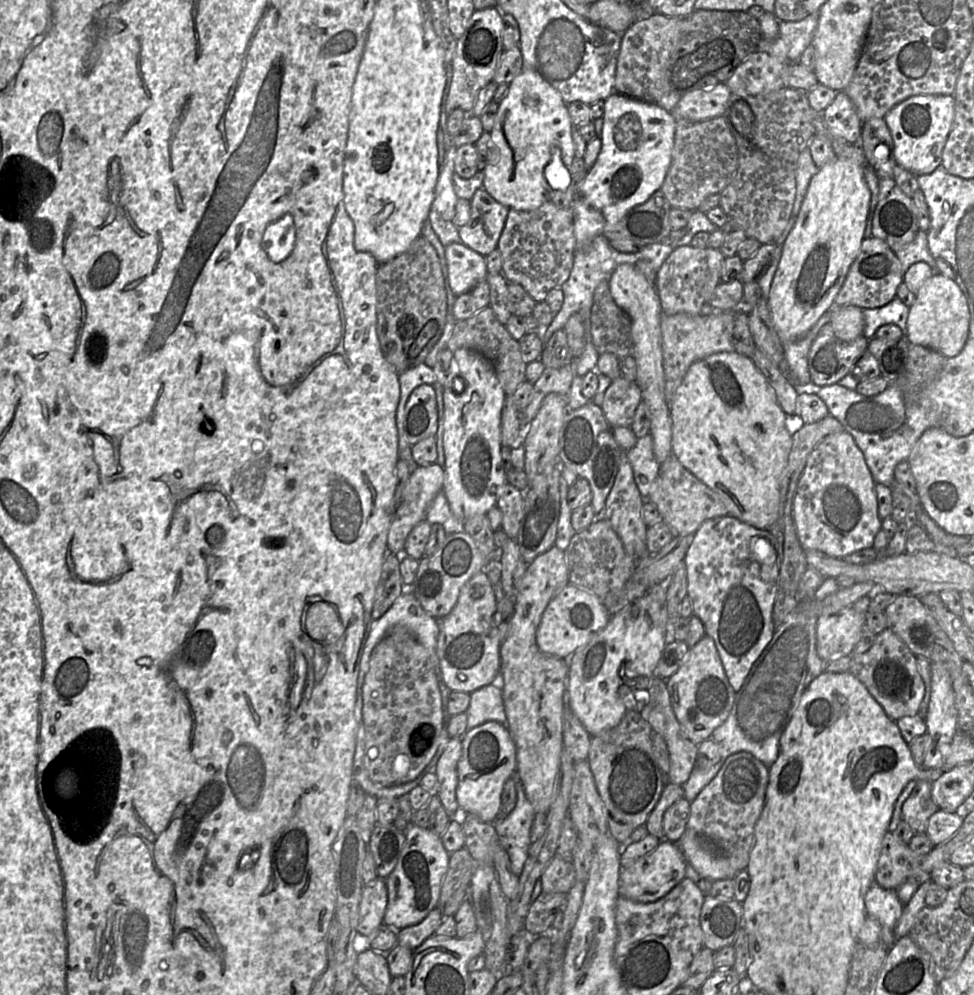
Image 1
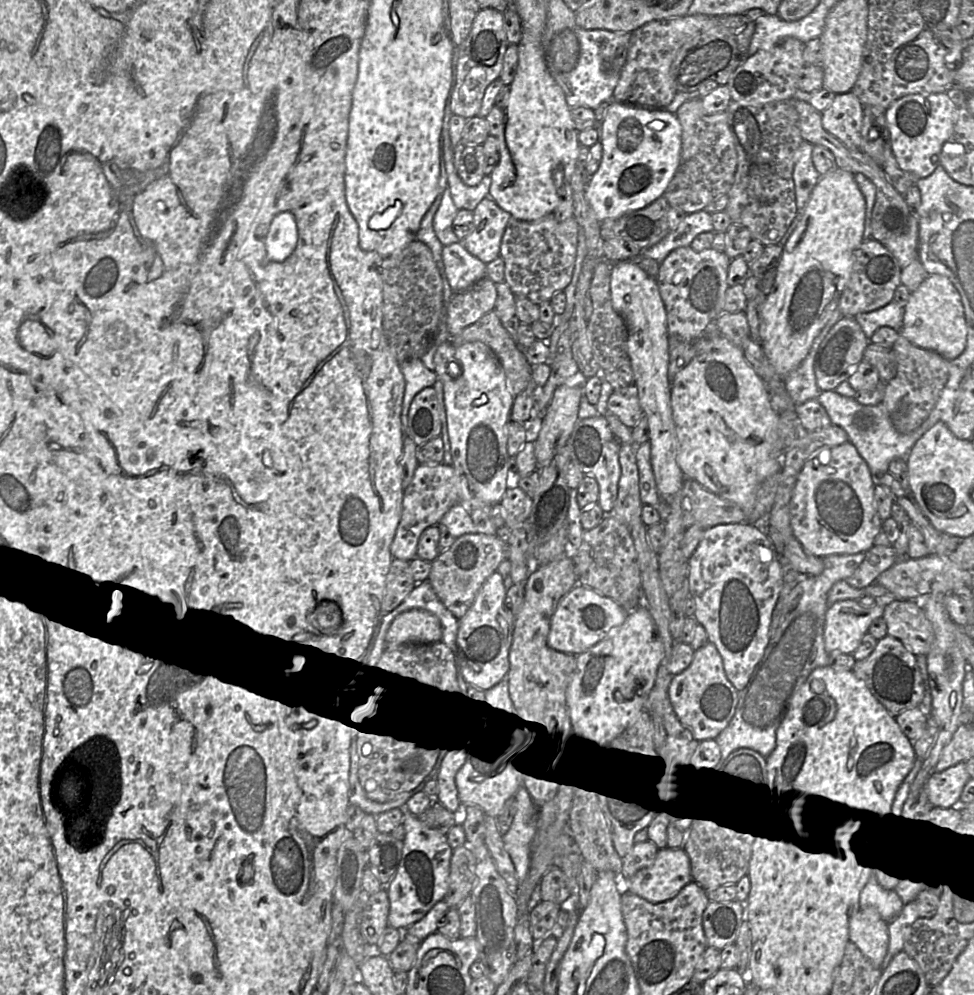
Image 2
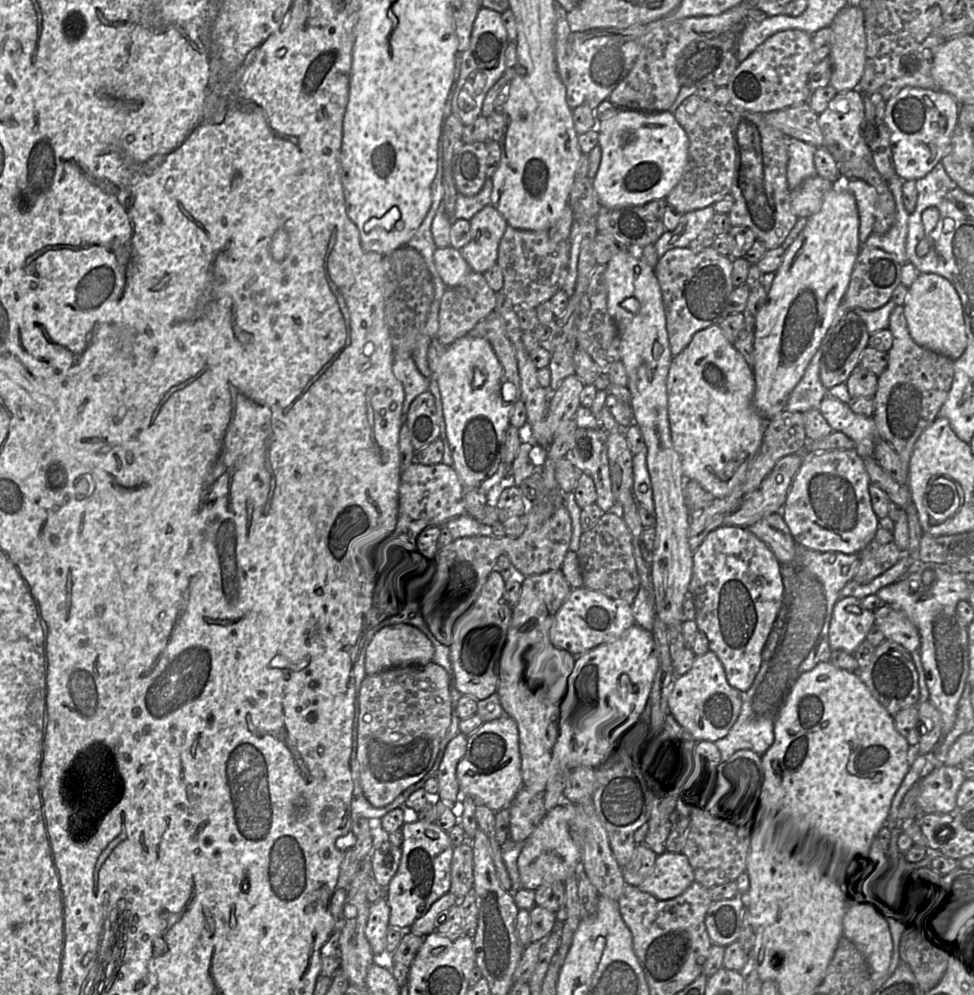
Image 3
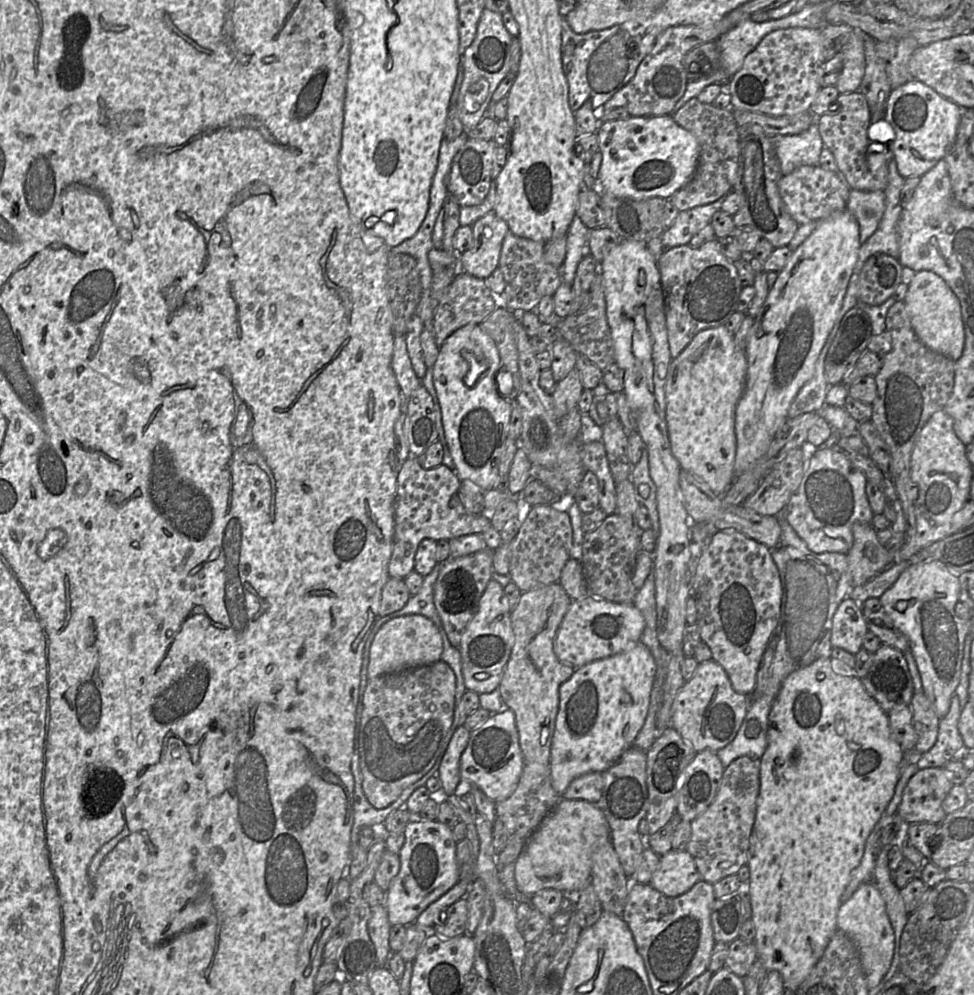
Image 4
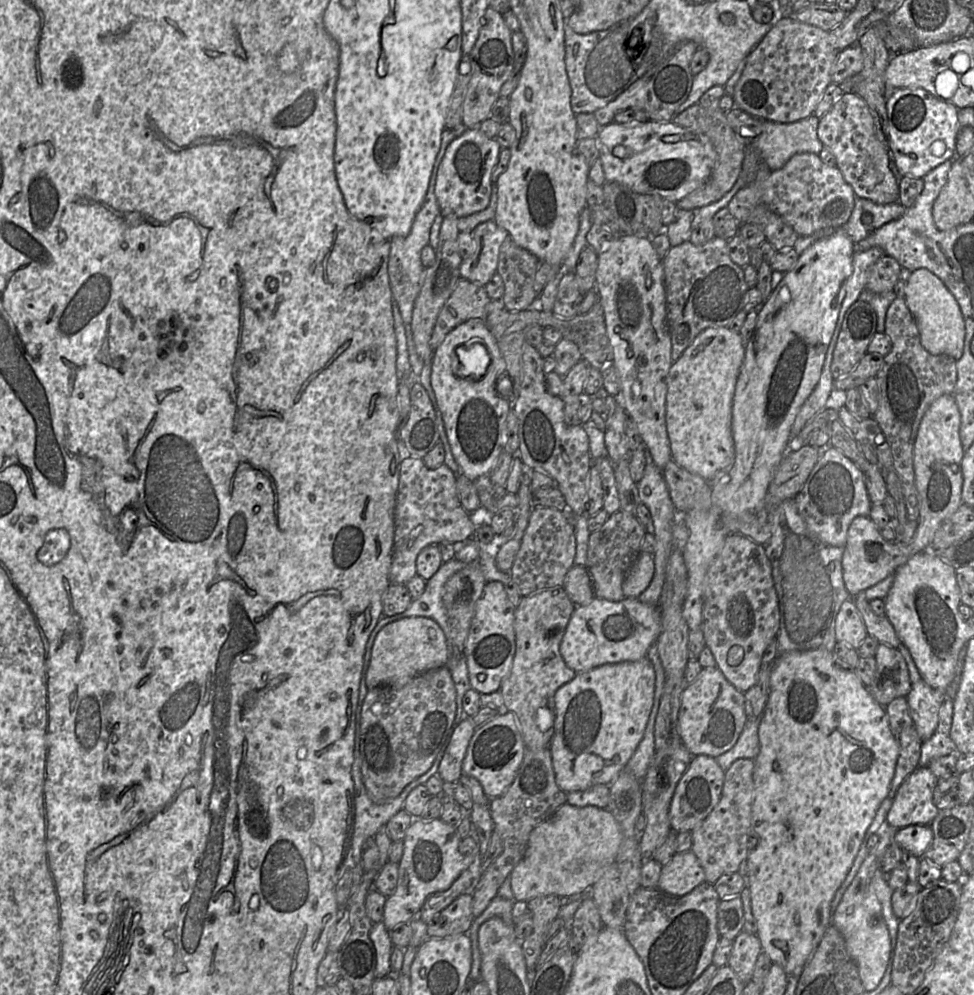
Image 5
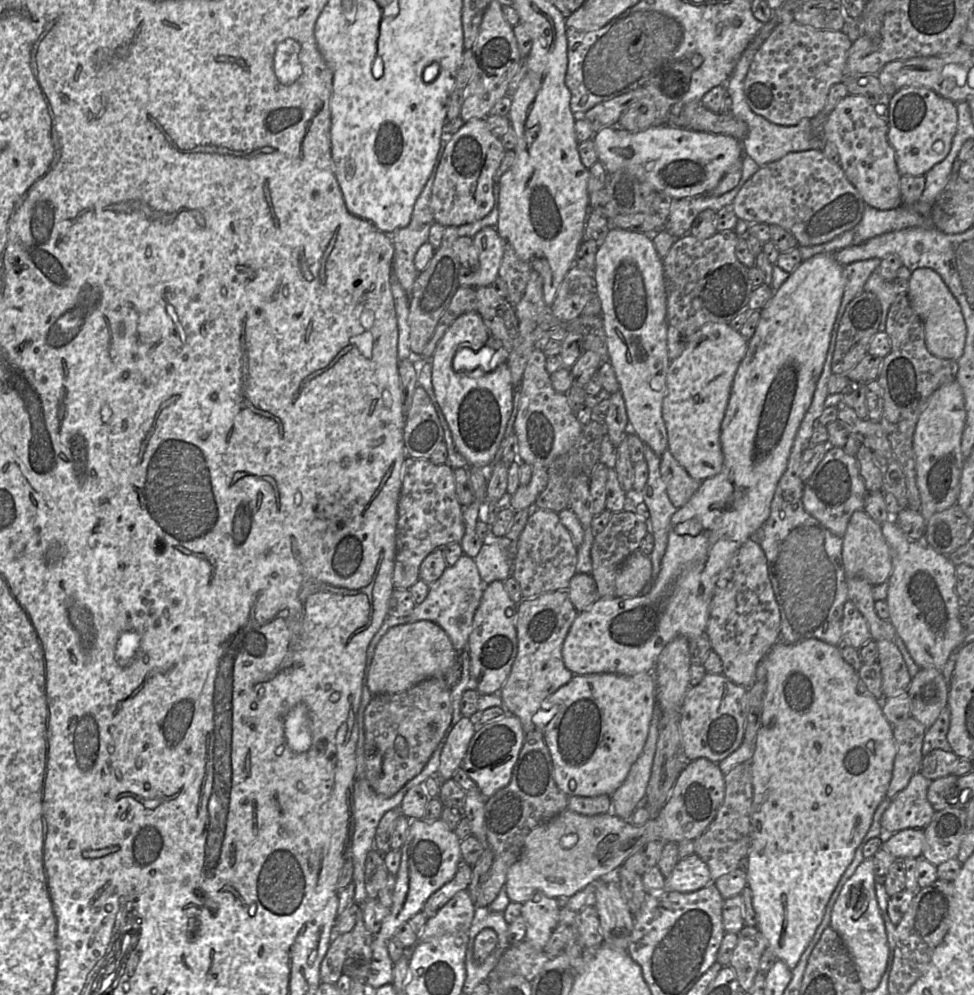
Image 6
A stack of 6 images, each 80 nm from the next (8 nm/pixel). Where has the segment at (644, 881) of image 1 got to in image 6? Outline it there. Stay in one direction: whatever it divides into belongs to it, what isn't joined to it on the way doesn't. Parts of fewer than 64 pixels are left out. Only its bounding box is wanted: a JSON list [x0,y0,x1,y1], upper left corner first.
[666,854,712,893]

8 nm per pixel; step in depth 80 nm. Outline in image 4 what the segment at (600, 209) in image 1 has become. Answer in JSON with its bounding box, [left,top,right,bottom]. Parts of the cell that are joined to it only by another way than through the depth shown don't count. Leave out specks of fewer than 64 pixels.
[596,115,699,201]

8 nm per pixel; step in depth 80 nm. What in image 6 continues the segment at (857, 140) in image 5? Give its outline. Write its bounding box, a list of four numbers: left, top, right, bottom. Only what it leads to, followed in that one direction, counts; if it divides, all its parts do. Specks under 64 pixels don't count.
[823,94,903,210]

